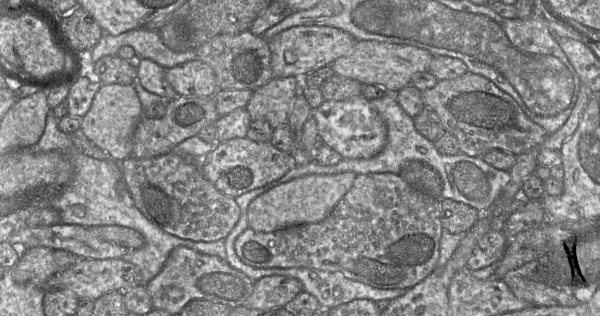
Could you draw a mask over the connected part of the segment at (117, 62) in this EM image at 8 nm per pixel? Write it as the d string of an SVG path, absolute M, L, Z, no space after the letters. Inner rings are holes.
M118 55L104 56L94 63L94 71L103 84L133 84L137 80L136 61Z

